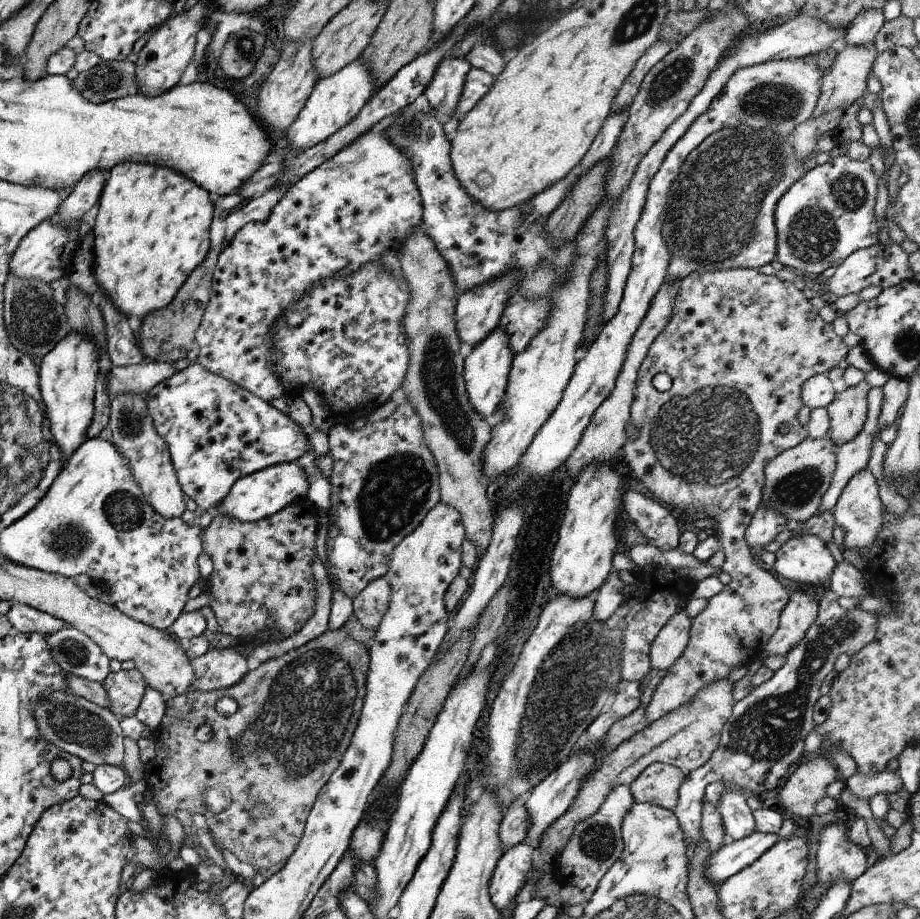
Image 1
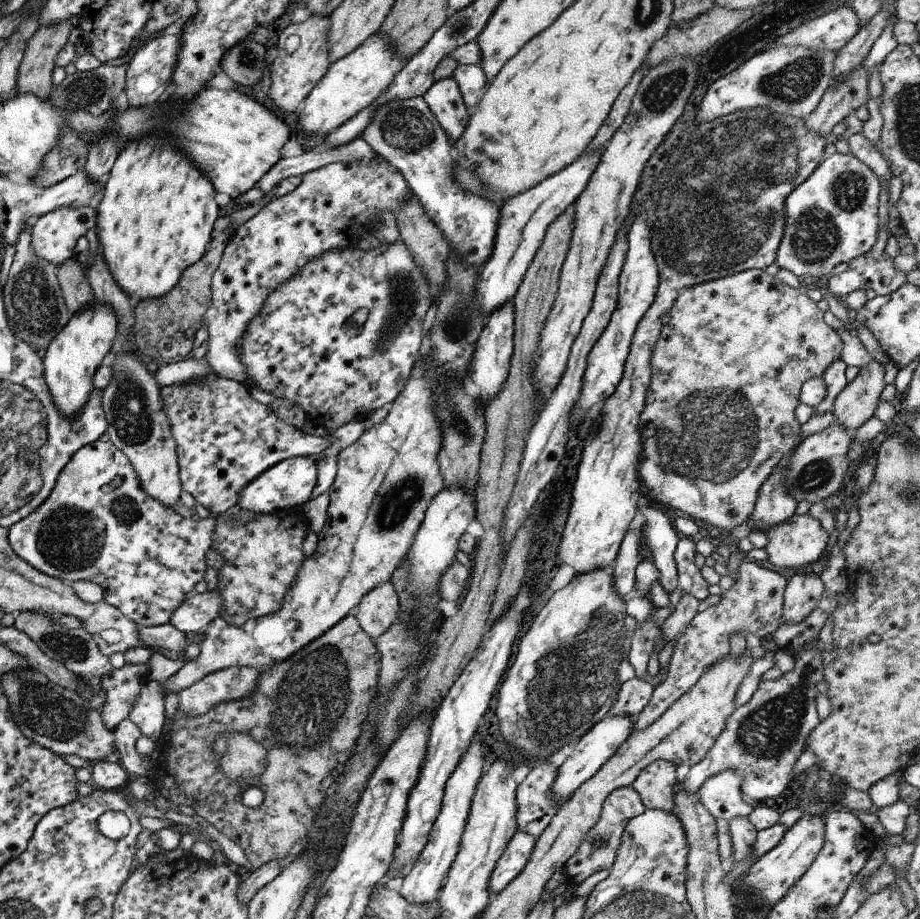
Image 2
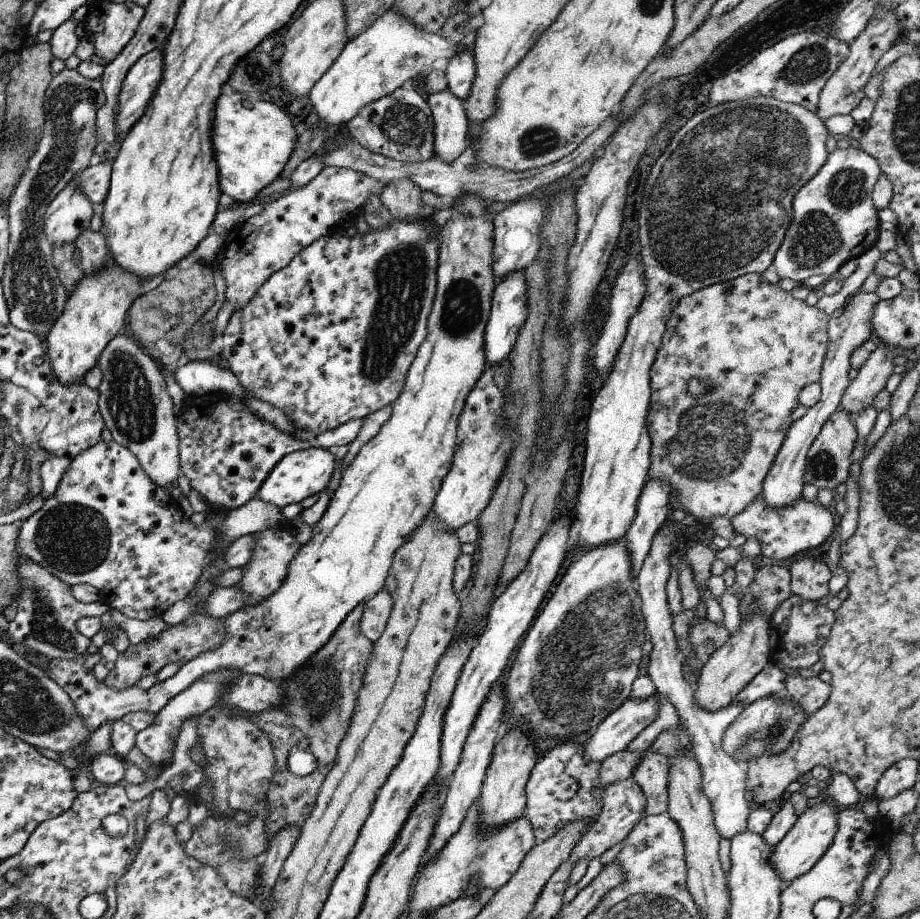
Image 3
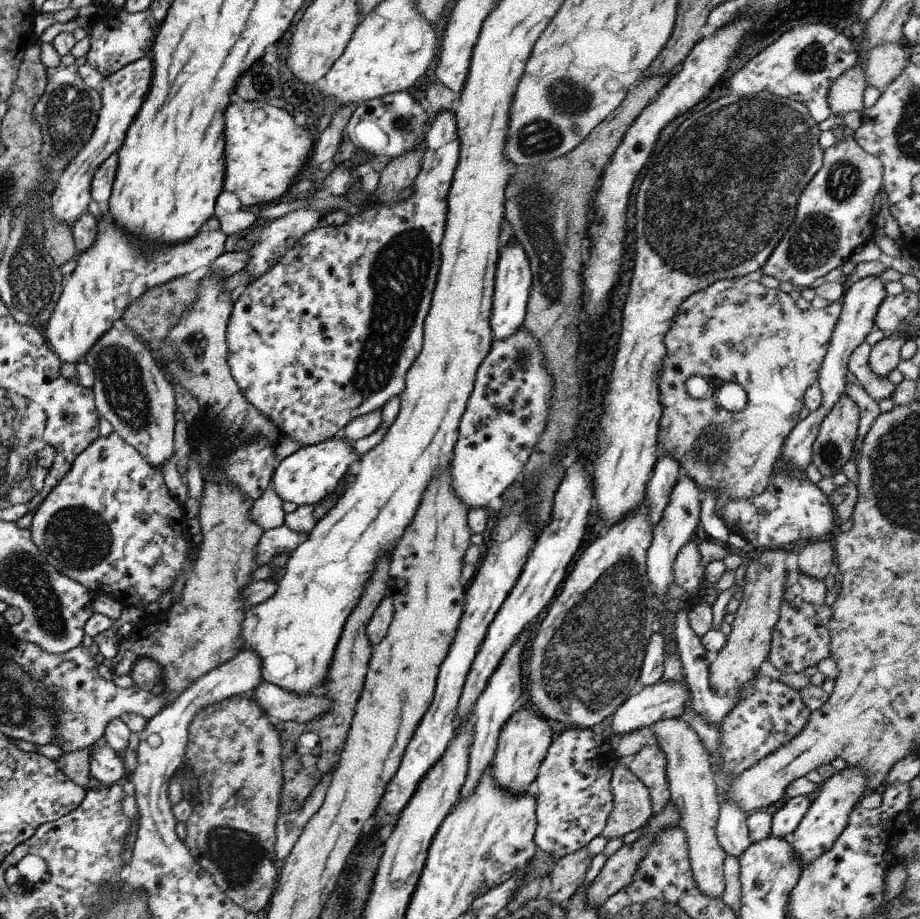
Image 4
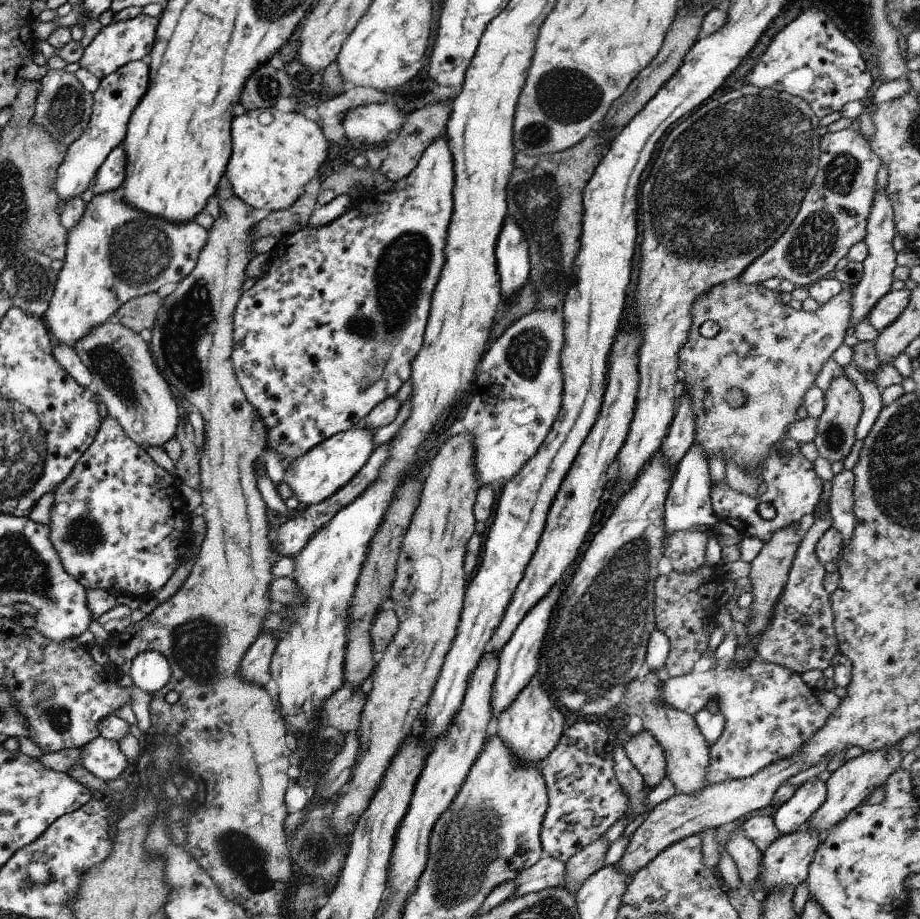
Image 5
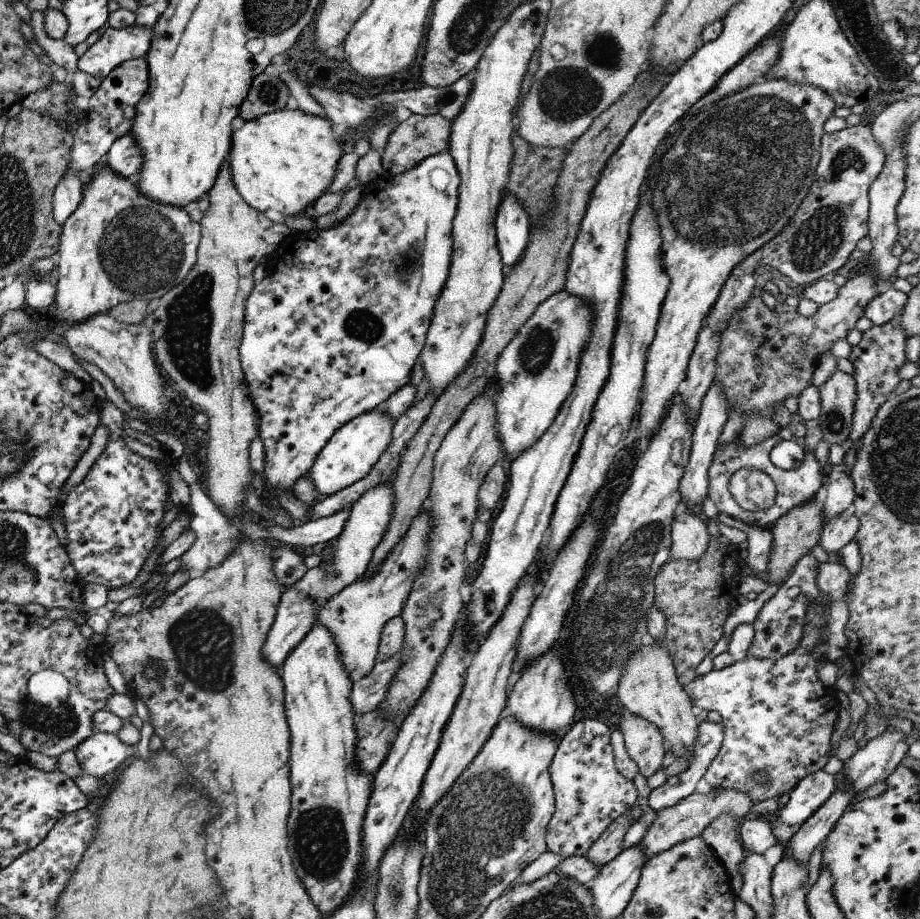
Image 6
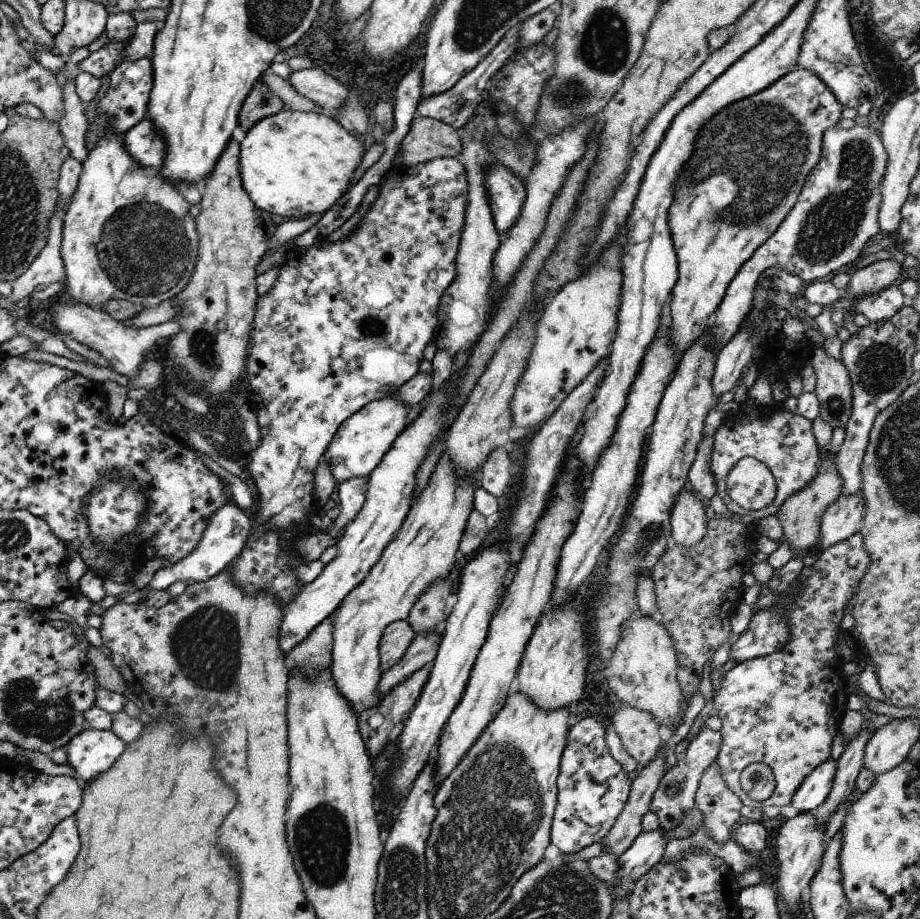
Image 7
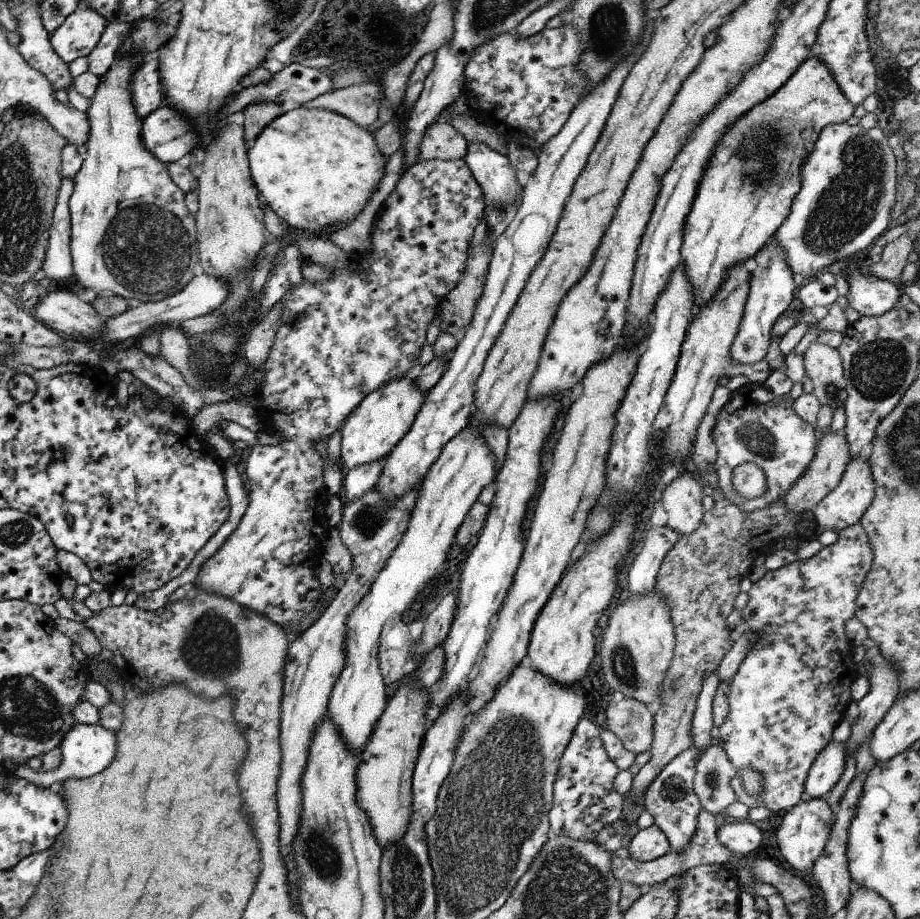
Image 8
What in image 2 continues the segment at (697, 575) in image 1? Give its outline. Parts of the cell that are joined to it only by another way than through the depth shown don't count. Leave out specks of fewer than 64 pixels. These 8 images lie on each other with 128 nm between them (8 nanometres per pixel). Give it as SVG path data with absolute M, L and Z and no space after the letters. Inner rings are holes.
M648 616L647 620L639 627L635 626L633 636L630 642L630 651L628 652L628 661L634 668L635 679L649 679L647 675L647 660L653 650L653 642L661 633L652 619Z

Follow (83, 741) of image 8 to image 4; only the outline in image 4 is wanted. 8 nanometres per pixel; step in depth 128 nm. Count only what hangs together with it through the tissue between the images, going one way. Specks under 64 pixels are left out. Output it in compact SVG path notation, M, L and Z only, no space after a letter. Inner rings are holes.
M103 742L93 745L90 750L88 771L94 785L107 787L122 782L125 774L121 754Z

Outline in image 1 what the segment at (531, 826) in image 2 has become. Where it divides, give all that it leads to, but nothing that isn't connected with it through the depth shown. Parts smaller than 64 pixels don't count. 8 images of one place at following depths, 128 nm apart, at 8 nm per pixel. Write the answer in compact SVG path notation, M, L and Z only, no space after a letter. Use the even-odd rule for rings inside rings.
M517 797L504 810L498 828L498 838L502 844L502 854L508 848L523 842L530 825L530 816L524 805L525 798Z

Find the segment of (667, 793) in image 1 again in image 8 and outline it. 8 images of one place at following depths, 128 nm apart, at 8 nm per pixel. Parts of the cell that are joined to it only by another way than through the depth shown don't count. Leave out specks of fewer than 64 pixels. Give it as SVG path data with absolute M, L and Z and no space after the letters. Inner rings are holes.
M623 697L605 706L606 728L635 756L649 750L652 741L652 715L642 702Z

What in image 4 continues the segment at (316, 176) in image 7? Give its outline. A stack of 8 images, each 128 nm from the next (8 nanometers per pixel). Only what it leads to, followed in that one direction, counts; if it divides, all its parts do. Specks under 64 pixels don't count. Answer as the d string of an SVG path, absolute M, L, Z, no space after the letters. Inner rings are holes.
M241 102L225 110L224 181L222 188L232 192L247 209L256 210L268 202L281 198L296 181L311 156L316 135L293 123L285 109Z

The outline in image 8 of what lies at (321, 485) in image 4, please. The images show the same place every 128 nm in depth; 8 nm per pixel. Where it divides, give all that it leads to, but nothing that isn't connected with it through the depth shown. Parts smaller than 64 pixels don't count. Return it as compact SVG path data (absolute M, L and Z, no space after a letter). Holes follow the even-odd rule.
M405 375L388 380L381 387L365 395L365 398L353 408L341 424L338 460L340 466L350 469L385 458L397 442L408 433L425 397L414 379L409 380Z

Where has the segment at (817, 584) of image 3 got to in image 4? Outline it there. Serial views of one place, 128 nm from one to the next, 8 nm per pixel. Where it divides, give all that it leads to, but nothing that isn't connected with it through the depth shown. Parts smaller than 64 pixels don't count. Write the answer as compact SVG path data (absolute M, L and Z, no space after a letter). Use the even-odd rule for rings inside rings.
M809 541L797 553L797 569L808 577L823 581L823 578L834 570L834 548L829 545L829 541Z

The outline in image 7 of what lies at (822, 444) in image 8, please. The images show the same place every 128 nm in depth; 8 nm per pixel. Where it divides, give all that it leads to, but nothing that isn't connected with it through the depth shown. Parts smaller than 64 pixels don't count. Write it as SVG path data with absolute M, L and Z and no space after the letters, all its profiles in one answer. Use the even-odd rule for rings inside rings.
M829 450L823 453L818 463L821 472L817 471L816 475L800 491L789 495L780 504L775 514L784 534L783 539L788 542L790 549L813 550L816 548L815 540L817 540L820 533L819 521L821 513L840 495L842 480L838 475L834 459L828 459L829 457L833 457Z

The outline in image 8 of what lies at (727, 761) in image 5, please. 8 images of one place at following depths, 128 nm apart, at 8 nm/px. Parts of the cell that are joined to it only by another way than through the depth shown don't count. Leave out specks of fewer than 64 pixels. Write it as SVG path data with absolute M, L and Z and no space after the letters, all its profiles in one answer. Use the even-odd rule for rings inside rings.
M857 522L842 528L837 532L835 542L822 546L810 558L766 571L746 592L748 601L741 616L755 640L728 682L728 714L718 726L717 744L736 772L752 769L762 774L762 789L756 795L745 792L737 774L730 780L736 800L749 809L763 807L771 813L786 812L797 804L802 798L804 782L815 755L833 740L832 729L843 719L843 713L852 701L849 686L857 675L850 655L853 645L846 638L843 624L854 617L856 596L871 561L872 550L866 532Z

